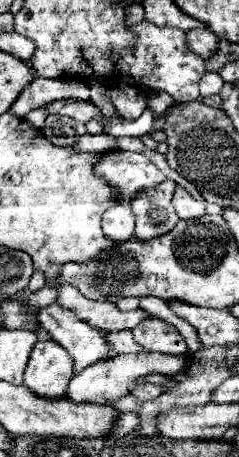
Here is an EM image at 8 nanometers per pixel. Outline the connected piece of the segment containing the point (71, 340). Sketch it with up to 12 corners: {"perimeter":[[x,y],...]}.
{"perimeter":[[58,302],[36,318],[76,372],[108,354],[100,330]]}

